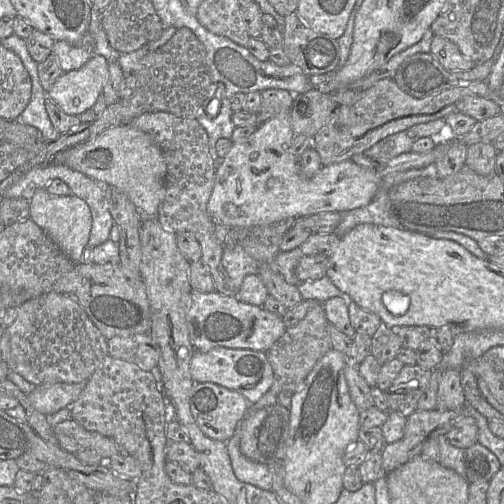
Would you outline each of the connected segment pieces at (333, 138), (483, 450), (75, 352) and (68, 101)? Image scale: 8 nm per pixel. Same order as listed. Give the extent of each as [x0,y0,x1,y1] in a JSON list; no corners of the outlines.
[[312,78,502,166],[464,442,502,483],[6,291,109,385],[46,55,108,116]]

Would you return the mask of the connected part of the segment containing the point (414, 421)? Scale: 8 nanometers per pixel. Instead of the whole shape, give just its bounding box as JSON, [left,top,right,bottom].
[382,409,461,474]

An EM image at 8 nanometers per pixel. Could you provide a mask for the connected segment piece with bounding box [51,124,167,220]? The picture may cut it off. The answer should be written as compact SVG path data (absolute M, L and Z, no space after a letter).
M130 124L112 127L103 131L93 139L88 139L84 143L58 152L54 156L54 159L56 159L54 162L58 163L51 164L66 165L94 180L105 182L110 186L120 189L139 209L141 212L141 220L144 218L156 218L159 207L165 197L164 179L167 172L167 164L160 148L149 134Z

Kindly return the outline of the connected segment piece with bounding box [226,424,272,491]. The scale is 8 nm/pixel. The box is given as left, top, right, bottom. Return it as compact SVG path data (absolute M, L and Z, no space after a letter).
M239 424L235 434L226 442L235 476L241 482L249 483L263 490L271 491L272 473L269 467L245 457L240 450L240 439L241 431Z

